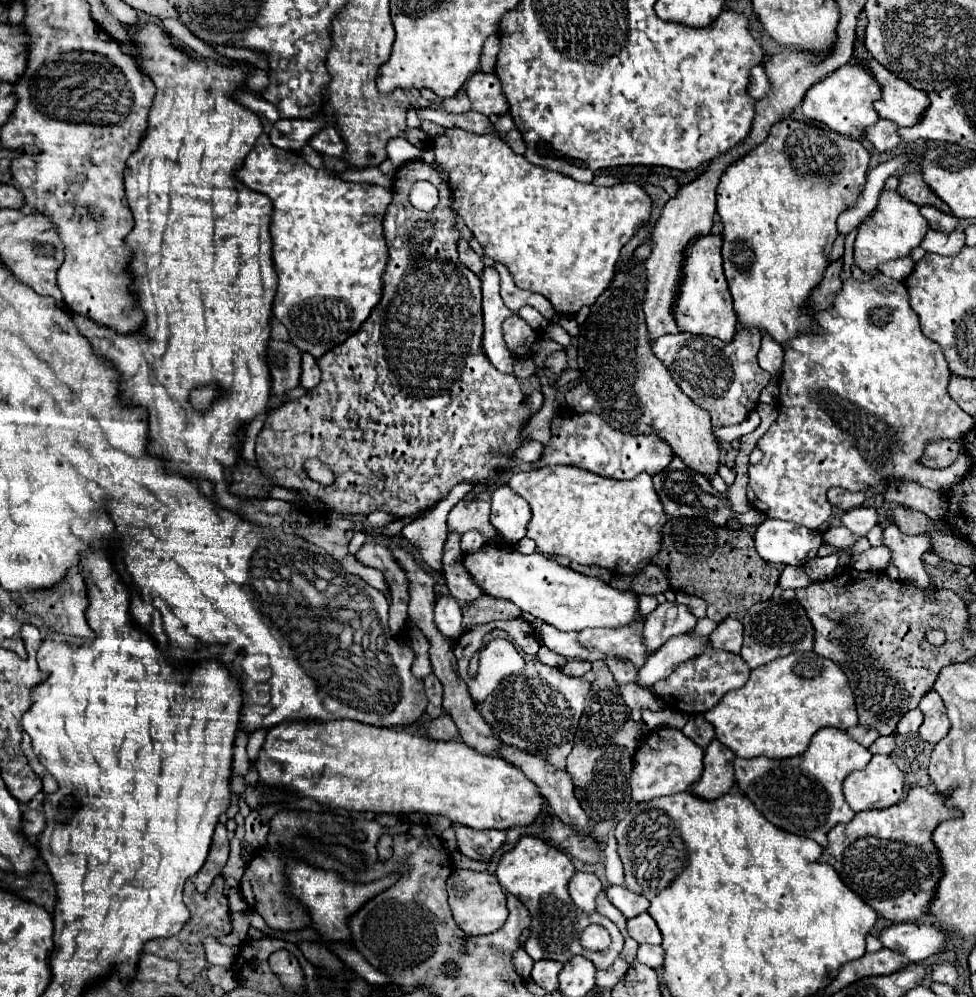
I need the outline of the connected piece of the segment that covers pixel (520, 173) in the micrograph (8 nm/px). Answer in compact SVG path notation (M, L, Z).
M453 126L449 128L445 134L441 136L435 136L433 140L433 154L435 154L435 166L447 176L451 188L453 188L453 210L465 220L467 228L473 232L473 236L477 238L477 242L481 244L485 256L497 260L497 262L503 262L515 284L523 290L531 290L531 292L539 292L543 294L551 304L553 308L559 312L559 314L567 314L567 316L573 316L579 312L581 306L591 306L597 296L609 286L611 278L613 278L613 270L615 270L615 264L619 260L619 252L621 248L631 240L631 236L635 234L635 230L649 220L651 216L651 200L647 196L647 192L639 186L639 184L633 184L633 182L621 182L621 184L615 184L611 187L599 187L593 186L593 184L583 184L583 182L575 182L573 178L567 178L565 174L555 174L553 170L543 170L539 166L531 166L531 162L527 162L523 156L515 154L509 144L503 140L501 134L493 132L493 134L475 134L475 132L469 132L469 130L463 130L459 126Z

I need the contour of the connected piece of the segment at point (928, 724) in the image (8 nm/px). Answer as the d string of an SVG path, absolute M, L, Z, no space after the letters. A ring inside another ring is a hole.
M931 690L927 696L923 696L919 710L925 716L925 722L919 728L921 738L931 744L937 744L949 732L949 718L947 718L947 710L941 696Z

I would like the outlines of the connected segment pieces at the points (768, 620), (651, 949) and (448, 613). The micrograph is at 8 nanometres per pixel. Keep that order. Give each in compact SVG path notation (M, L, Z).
M773 596L767 602L759 602L747 610L743 618L745 642L741 648L741 658L751 666L759 668L769 664L775 658L789 656L791 652L805 652L813 648L813 624L809 622L803 606L799 602L787 602L779 596Z
M639 944L637 950L637 962L651 966L651 968L661 968L663 966L663 946L653 946L653 944Z
M439 598L437 600L437 604L435 604L435 624L437 624L437 630L449 640L463 634L461 606L457 604L455 598Z

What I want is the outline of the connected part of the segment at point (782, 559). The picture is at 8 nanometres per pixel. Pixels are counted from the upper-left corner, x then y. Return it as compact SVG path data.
M765 516L755 528L755 550L765 562L803 566L817 556L819 532Z

